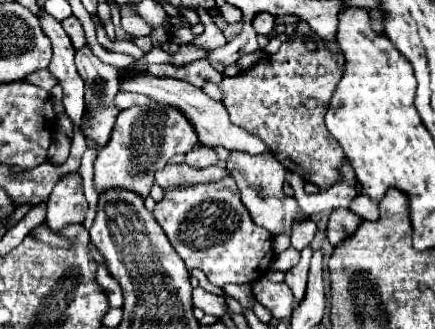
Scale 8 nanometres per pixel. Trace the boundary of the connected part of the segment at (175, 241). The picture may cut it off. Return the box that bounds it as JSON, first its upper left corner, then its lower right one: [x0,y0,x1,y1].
[153,176,273,288]

